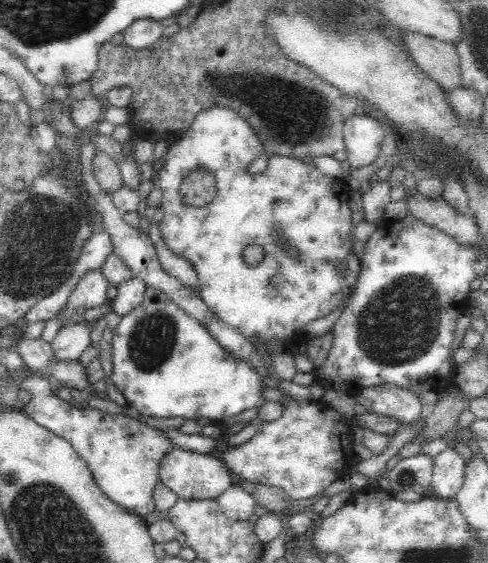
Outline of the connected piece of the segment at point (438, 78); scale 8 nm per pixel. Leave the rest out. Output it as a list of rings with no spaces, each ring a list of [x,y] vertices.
[[[406,31],[403,37],[403,45],[408,48],[408,54],[444,90],[449,92],[463,86],[461,60],[454,43],[412,31]]]

